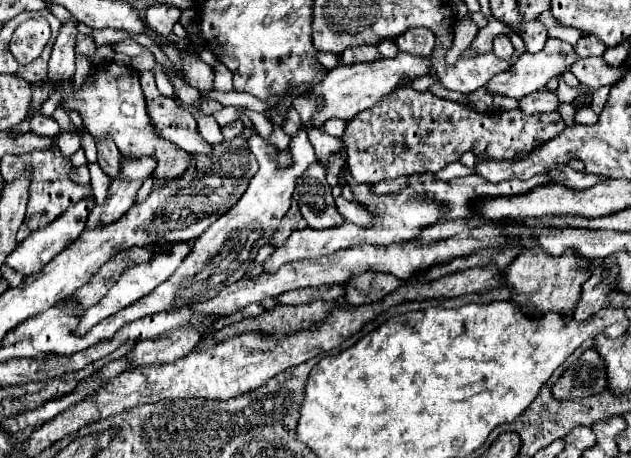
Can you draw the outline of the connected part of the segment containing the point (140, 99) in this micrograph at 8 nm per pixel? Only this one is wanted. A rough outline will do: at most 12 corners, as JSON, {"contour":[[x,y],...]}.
{"contour":[[97,65],[83,91],[69,81],[63,107],[81,113],[95,141],[125,159],[153,157],[169,181],[193,155],[153,133],[139,73]]}

